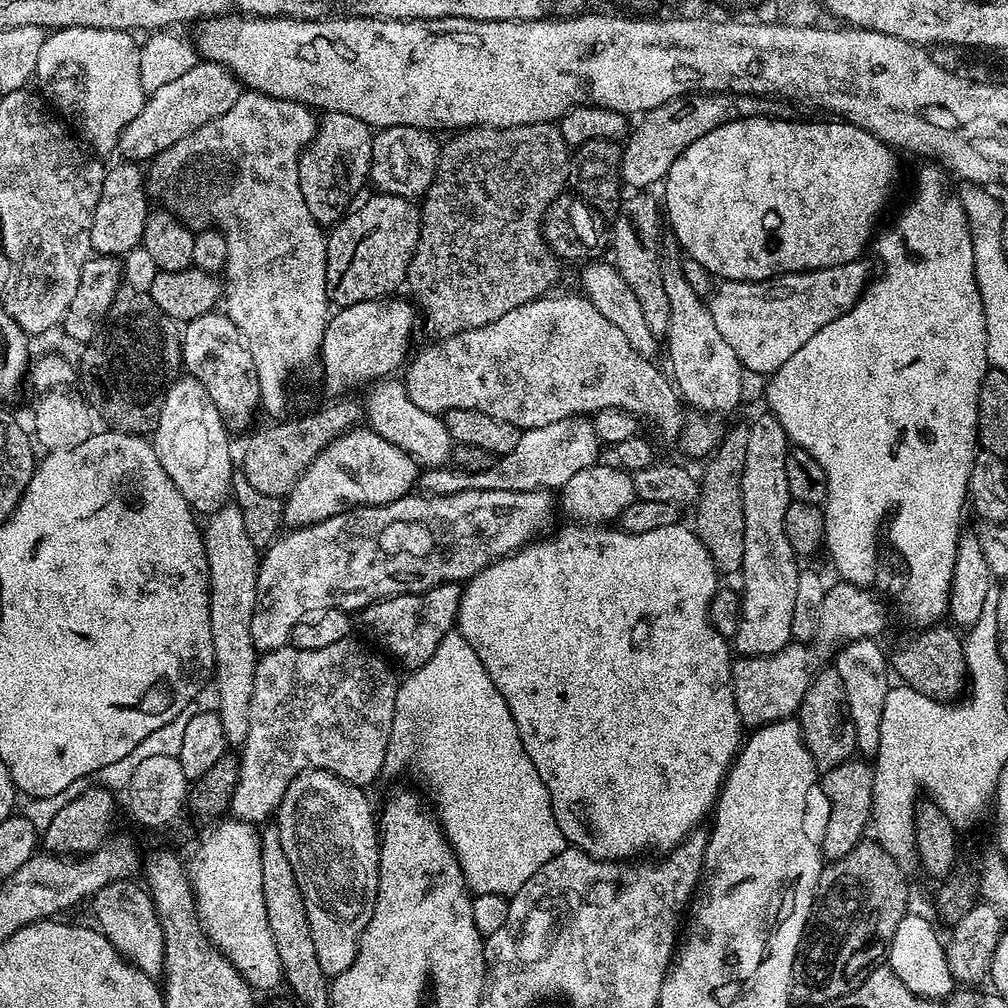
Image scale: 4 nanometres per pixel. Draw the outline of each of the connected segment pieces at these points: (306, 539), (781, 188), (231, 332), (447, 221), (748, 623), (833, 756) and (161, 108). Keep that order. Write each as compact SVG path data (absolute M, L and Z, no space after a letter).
M466 490L449 496L409 494L389 504L349 508L317 524L285 531L263 549L260 556L256 605L250 622L256 651L263 654L287 645L294 625L314 610L340 608L352 614L390 596L428 592L439 584L467 582L492 561L511 556L524 545L543 537L552 524L555 508L558 508L557 501L548 490Z
M747 116L745 120L732 120L718 126L718 130L710 130L710 134L702 134L698 142L690 142L690 146L682 150L662 181L662 212L667 227L668 224L672 227L677 242L684 247L683 255L694 262L700 262L708 273L720 280L773 280L775 276L789 276L791 272L812 272L816 268L829 268L859 260L865 255L864 247L867 244L869 247L877 231L876 219L883 214L892 196L892 187L896 184L896 156L892 153L895 151L877 136L847 122L799 124L796 120L784 119Z
M216 310L210 311L183 325L180 338L182 368L187 375L206 386L206 394L210 394L210 402L218 406L218 414L229 433L247 433L253 427L252 419L256 416L256 408L258 412L261 407L260 383L240 331L227 314L220 313L219 316L218 313Z
M555 123L527 124L526 126L510 126L509 128L466 128L455 133L456 136L440 150L440 161L434 174L434 182L424 191L420 210L420 237L418 246L412 255L412 261L408 267L408 279L406 288L412 291L411 299L415 307L424 311L428 319L429 337L443 338L453 336L459 332L465 332L468 328L477 328L483 324L494 322L502 318L502 314L510 314L518 306L522 306L531 300L539 300L541 296L549 295L556 284L556 264L558 258L548 248L544 241L544 215L554 202L556 196L565 191L568 179L568 161L570 159L569 145L564 143L559 127Z
M763 415L748 424L746 466L742 470L744 549L738 573L740 621L734 637L734 648L740 656L769 656L792 640L794 601L798 594L798 557L786 538L784 523L787 508L793 503L786 482L790 441L776 416Z
M834 666L821 667L813 676L800 703L798 723L804 744L810 750L817 769L827 770L838 766L843 760L853 759L856 752L854 726L848 719L848 709L844 707L842 678L838 678L838 670Z
M198 62L194 70L186 70L174 82L154 90L145 99L142 110L138 110L138 118L126 126L120 135L118 152L128 162L148 162L157 154L174 146L182 138L188 136L198 126L206 126L206 122L214 122L214 118L222 118L234 102L238 102L242 85L236 75L221 64Z

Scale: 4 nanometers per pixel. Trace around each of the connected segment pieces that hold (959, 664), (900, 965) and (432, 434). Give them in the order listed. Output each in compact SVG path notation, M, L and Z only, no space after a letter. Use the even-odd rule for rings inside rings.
M924 626L917 636L912 636L908 644L890 652L890 668L901 676L909 688L918 690L924 696L933 696L936 700L952 702L965 691L968 667L964 665L964 646L961 637L955 636L948 628ZM962 691L960 694L959 692ZM957 695L957 696L956 696Z
M904 916L902 922L898 922L898 930L894 930L894 938L888 943L886 964L915 996L940 1000L952 995L954 981L946 962L942 936L936 933L937 925L933 924L924 916Z
M396 378L377 379L367 389L369 392L365 394L364 400L362 399L362 412L372 431L386 438L388 442L394 442L394 446L406 450L406 454L413 456L417 465L425 469L447 465L454 442L446 430L443 419L437 413L414 406L414 402L410 402L406 394L403 383L399 379L392 379Z

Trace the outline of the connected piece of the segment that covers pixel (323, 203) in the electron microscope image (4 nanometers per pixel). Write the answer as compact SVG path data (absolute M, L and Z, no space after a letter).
M325 112L317 123L314 138L300 154L298 182L310 214L321 226L332 226L344 219L356 195L369 183L372 170L373 129L350 114Z

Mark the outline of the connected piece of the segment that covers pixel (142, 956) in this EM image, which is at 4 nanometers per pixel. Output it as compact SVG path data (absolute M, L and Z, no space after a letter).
M132 878L110 882L91 897L94 924L128 963L148 976L160 978L164 975L162 926L147 887L135 882Z

